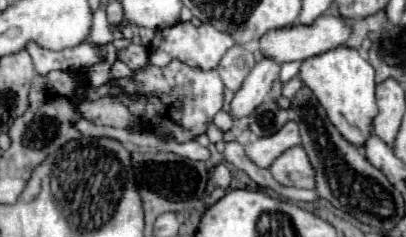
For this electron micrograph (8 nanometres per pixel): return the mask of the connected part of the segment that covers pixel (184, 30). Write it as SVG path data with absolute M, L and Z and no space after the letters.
M178 22L176 26L158 30L152 44L150 44L150 62L156 66L166 66L172 58L178 58L186 62L188 66L200 68L200 70L214 70L220 64L220 58L228 48L232 48L236 42L230 34L216 30L212 24L200 24L192 26L190 22Z

